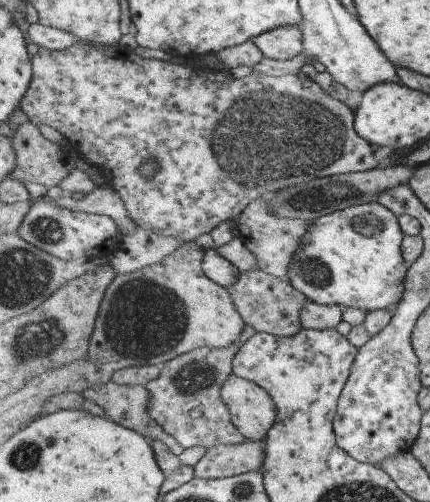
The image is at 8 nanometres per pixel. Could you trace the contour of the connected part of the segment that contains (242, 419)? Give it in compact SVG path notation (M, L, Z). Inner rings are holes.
M233 373L222 390L233 424L254 441L265 440L275 426L276 402L260 384Z

